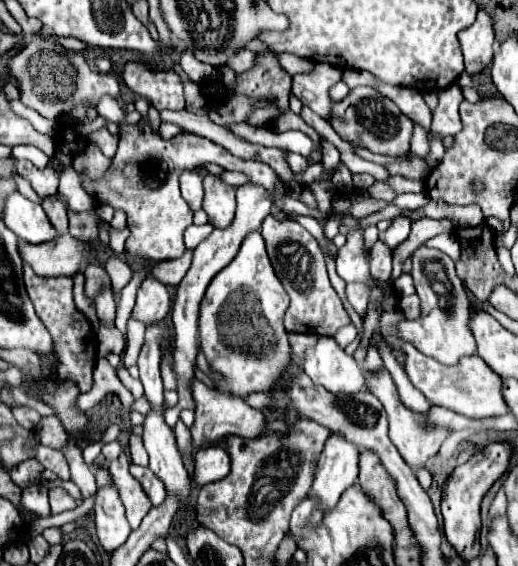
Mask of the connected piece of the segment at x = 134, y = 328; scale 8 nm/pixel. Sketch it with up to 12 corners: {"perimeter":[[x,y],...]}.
{"perimeter":[[128,318],[122,364],[136,364],[144,342],[144,324]]}

